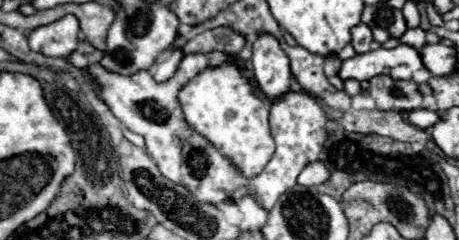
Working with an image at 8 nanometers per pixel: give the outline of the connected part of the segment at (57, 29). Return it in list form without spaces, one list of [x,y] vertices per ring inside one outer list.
[[[64,16],[48,26],[40,26],[28,34],[28,44],[34,52],[48,58],[68,58],[78,48],[80,28],[74,16]]]

